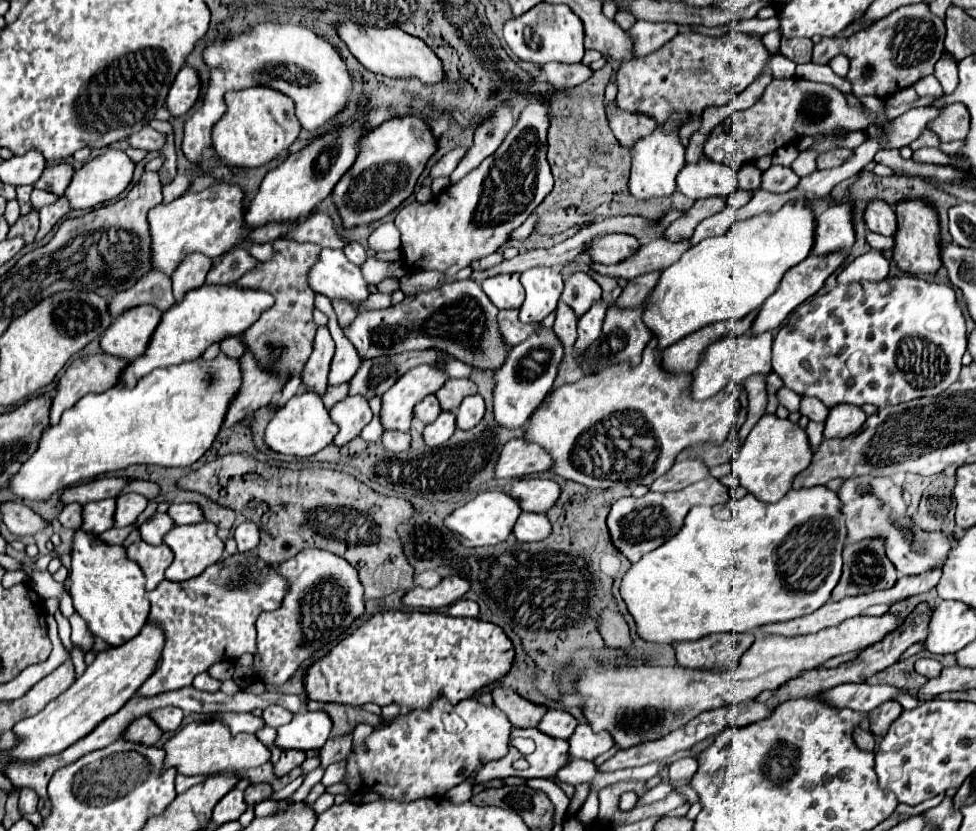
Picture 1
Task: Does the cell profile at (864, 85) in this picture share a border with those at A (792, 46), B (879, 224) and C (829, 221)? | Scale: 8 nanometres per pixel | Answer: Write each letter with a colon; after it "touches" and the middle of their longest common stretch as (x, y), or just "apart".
A: touches (811, 52)
B: apart
C: apart

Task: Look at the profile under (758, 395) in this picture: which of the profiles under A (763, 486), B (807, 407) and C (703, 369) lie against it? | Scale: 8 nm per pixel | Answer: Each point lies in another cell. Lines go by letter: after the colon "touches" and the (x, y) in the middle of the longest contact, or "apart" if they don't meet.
A: touches (752, 428)
B: apart
C: touches (756, 374)

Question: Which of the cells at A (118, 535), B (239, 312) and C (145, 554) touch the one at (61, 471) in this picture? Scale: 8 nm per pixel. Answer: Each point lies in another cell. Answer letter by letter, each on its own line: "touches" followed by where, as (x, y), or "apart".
A: apart
B: touches (154, 369)
C: apart

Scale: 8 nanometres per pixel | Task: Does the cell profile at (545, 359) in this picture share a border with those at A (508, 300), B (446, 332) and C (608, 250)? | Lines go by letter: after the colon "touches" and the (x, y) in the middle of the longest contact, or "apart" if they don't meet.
A: apart
B: touches (503, 362)
C: apart

